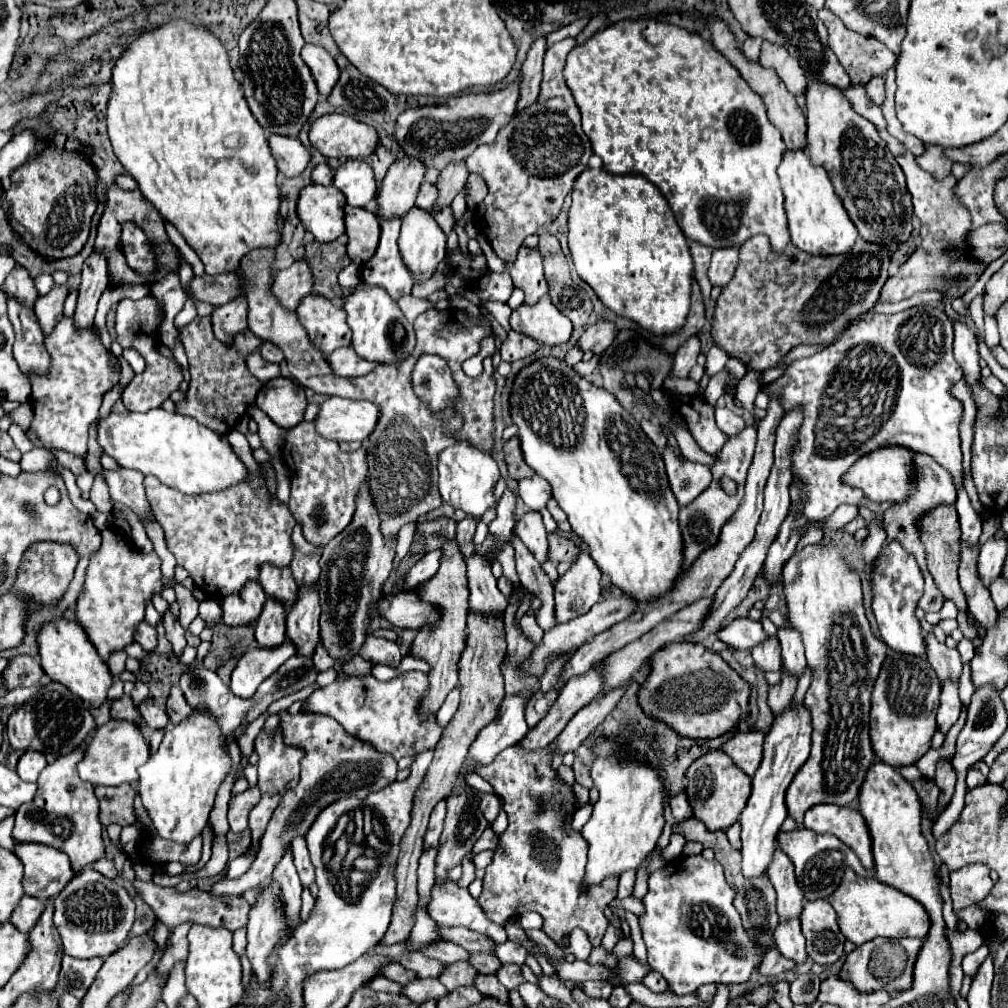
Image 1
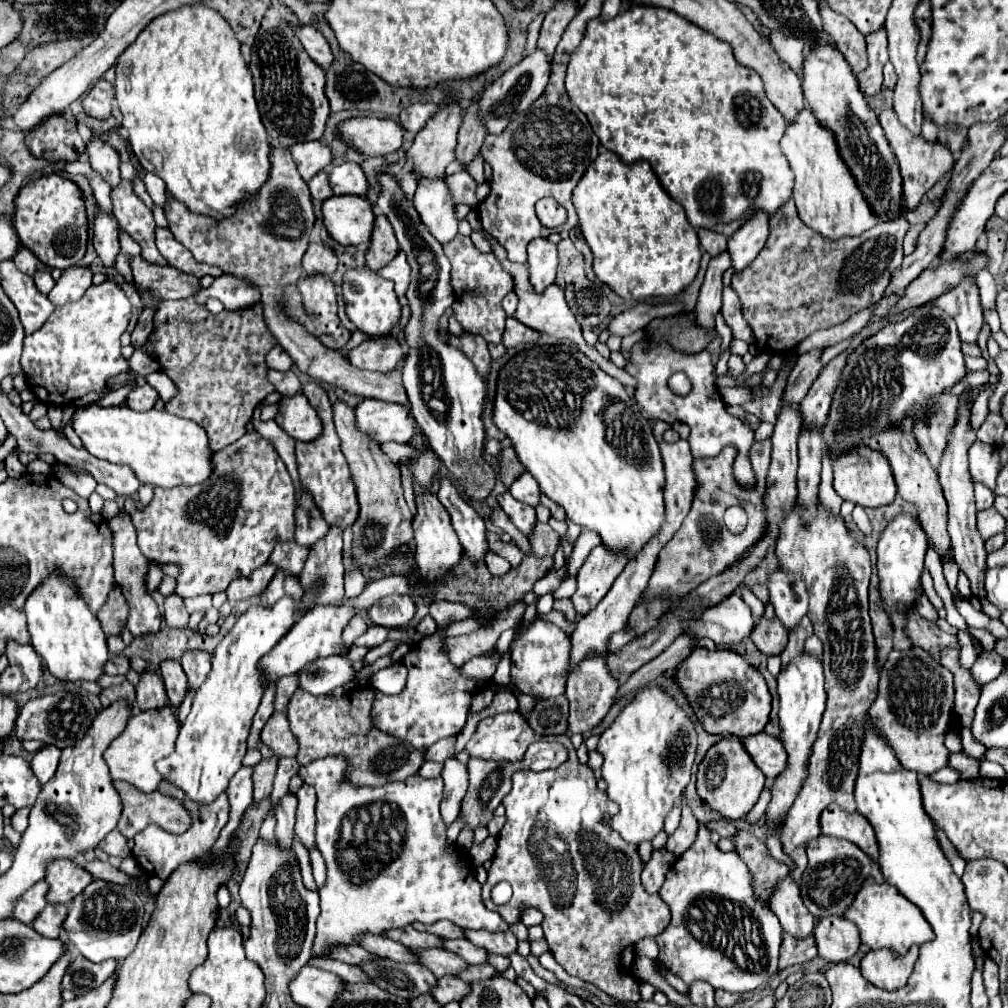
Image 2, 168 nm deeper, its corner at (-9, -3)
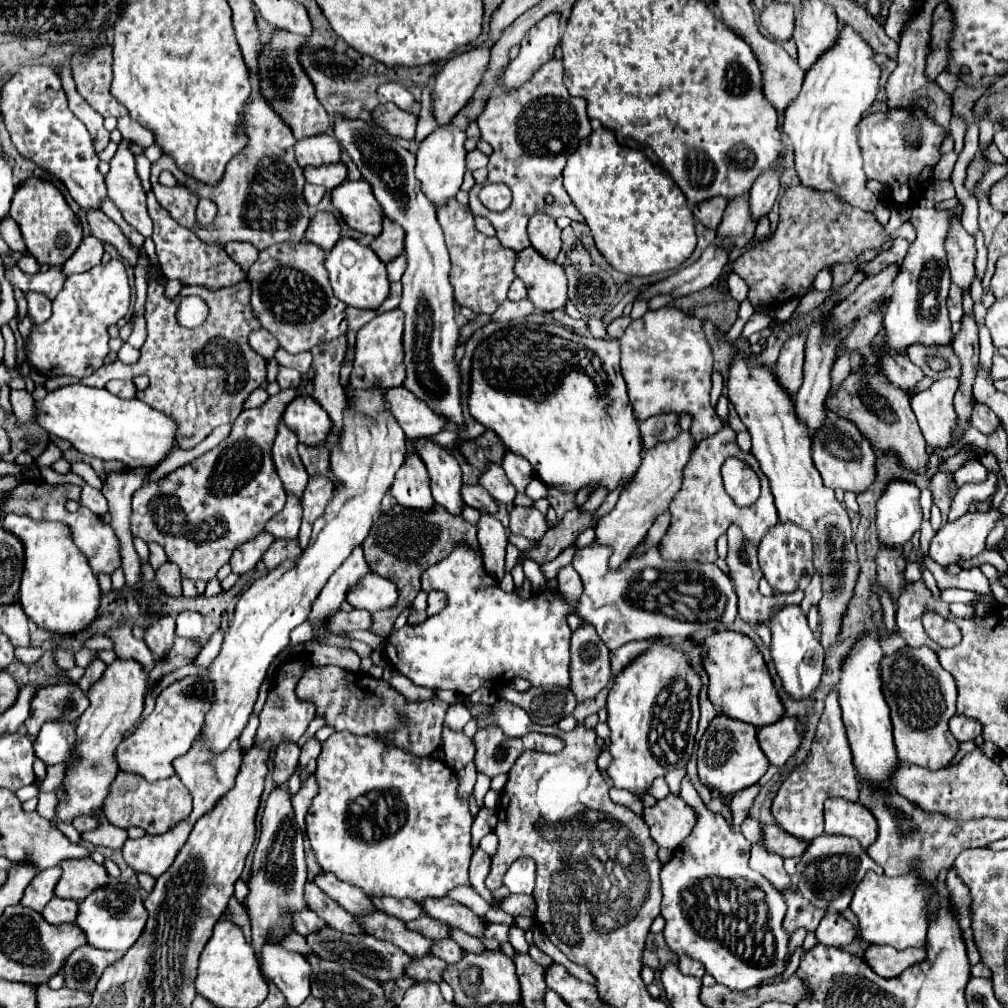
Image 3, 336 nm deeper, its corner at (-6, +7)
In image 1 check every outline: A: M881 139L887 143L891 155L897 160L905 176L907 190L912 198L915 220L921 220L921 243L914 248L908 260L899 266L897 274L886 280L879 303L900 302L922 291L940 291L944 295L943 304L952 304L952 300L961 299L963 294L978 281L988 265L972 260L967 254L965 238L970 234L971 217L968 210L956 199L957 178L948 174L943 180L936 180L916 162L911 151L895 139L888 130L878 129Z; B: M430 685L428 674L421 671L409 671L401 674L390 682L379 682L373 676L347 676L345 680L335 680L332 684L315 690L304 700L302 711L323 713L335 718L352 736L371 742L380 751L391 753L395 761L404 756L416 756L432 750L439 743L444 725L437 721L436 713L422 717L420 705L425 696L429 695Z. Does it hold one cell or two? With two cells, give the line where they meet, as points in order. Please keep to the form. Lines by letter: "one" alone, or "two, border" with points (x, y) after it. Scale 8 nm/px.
A: one
B: one

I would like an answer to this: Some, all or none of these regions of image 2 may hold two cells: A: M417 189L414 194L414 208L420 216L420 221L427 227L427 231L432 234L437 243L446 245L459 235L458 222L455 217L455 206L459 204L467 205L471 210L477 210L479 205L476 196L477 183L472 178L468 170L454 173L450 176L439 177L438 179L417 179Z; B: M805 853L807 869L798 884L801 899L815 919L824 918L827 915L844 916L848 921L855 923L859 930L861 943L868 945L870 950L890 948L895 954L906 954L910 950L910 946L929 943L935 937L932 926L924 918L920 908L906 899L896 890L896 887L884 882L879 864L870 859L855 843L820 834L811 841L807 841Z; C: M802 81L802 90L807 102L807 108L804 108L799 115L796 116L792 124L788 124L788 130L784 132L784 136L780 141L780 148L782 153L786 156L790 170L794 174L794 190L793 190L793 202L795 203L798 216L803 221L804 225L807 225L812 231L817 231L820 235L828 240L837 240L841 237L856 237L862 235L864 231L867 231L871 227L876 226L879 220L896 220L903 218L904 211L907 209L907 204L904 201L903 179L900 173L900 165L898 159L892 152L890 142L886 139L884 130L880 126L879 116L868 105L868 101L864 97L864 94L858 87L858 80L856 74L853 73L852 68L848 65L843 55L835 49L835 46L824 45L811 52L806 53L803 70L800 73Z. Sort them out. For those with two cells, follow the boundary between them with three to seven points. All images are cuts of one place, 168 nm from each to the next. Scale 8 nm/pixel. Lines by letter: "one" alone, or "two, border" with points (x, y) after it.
A: two, border (444, 177), (443, 183), (446, 186), (451, 201), (455, 205)
B: two, border (884, 882), (880, 883), (871, 875), (869, 876), (855, 892), (843, 915)
C: two, border (807, 108), (831, 133), (839, 157), (867, 205), (880, 218)

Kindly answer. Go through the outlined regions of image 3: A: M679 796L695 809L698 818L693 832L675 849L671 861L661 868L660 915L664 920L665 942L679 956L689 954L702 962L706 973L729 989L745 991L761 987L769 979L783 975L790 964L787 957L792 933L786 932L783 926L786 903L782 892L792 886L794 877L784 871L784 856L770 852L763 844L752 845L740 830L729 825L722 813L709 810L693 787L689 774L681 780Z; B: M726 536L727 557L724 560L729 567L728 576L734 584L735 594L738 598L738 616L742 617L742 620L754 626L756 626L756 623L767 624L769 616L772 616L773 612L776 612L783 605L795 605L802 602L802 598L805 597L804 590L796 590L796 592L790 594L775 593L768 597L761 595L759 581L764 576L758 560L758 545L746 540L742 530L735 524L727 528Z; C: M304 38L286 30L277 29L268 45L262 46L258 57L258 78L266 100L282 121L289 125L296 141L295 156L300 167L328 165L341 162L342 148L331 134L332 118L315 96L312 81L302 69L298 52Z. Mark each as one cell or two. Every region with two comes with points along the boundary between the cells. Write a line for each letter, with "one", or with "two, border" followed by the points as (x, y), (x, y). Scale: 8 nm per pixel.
A: two, border (752, 845), (749, 850), (748, 865), (781, 892)
B: one
C: two, border (330, 133), (306, 136), (298, 140)

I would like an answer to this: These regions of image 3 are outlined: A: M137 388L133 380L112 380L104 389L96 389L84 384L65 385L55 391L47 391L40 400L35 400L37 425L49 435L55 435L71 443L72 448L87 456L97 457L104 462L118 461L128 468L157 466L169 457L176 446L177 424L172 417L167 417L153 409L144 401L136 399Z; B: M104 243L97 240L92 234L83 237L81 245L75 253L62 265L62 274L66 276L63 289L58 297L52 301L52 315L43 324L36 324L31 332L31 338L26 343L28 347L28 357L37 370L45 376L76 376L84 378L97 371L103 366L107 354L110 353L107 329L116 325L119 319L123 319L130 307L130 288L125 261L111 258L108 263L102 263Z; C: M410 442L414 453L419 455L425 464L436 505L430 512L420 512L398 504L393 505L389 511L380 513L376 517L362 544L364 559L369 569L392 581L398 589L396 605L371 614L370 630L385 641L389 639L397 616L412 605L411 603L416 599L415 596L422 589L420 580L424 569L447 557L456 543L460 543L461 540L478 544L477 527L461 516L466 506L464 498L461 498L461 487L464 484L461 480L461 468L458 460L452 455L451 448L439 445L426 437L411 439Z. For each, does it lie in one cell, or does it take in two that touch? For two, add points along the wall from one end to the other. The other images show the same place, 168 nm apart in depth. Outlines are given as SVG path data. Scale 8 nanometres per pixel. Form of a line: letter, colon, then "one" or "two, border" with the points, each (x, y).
A: two, border (104, 389), (106, 388), (121, 398), (135, 399)
B: two, border (101, 263), (82, 272), (66, 276)
C: two, border (436, 505), (439, 504), (448, 512), (460, 516)

